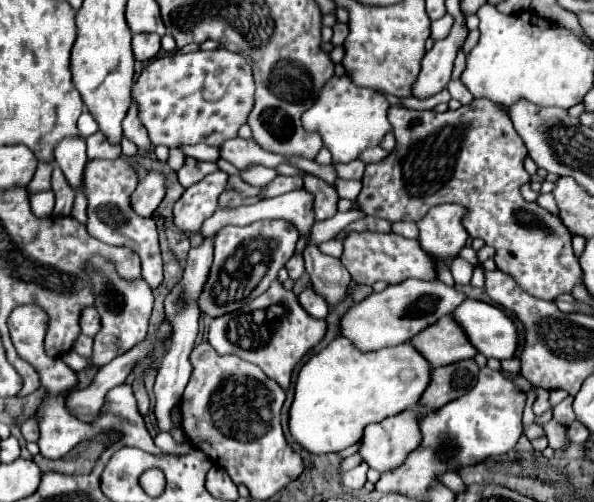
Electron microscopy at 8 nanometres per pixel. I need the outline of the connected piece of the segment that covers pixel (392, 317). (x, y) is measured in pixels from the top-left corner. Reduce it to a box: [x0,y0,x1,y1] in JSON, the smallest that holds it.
[338,280,464,352]

